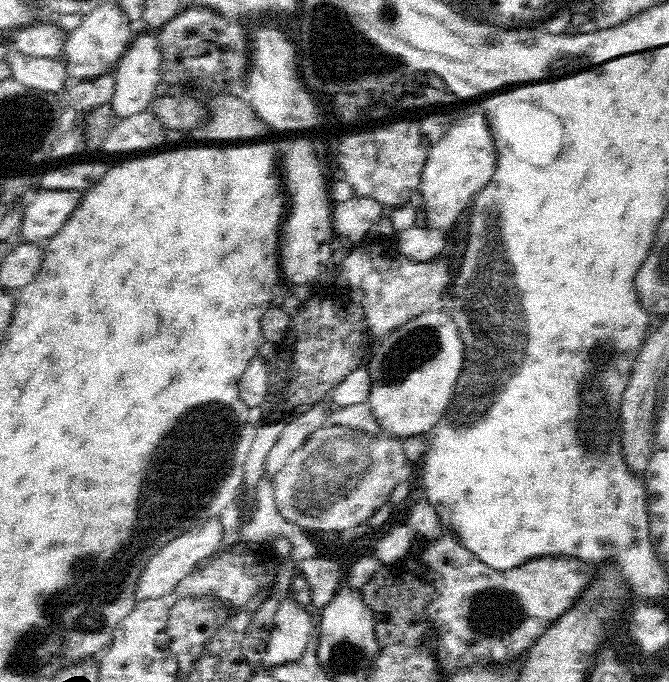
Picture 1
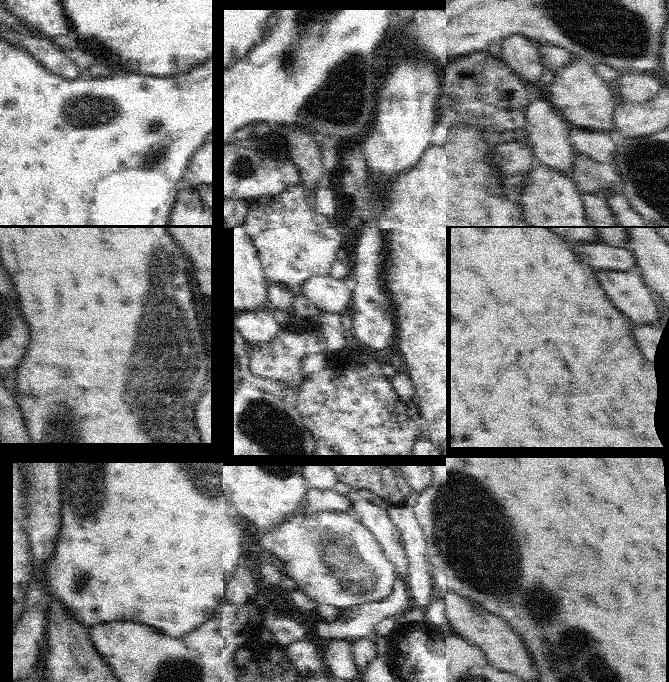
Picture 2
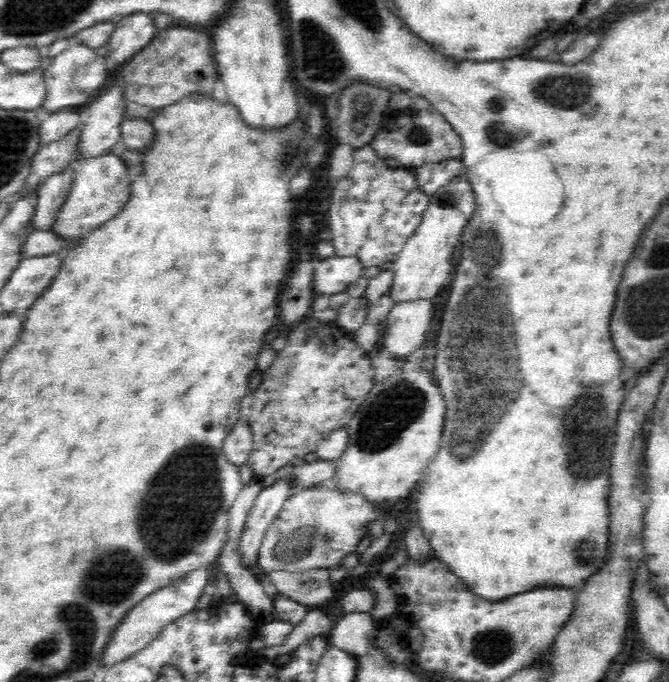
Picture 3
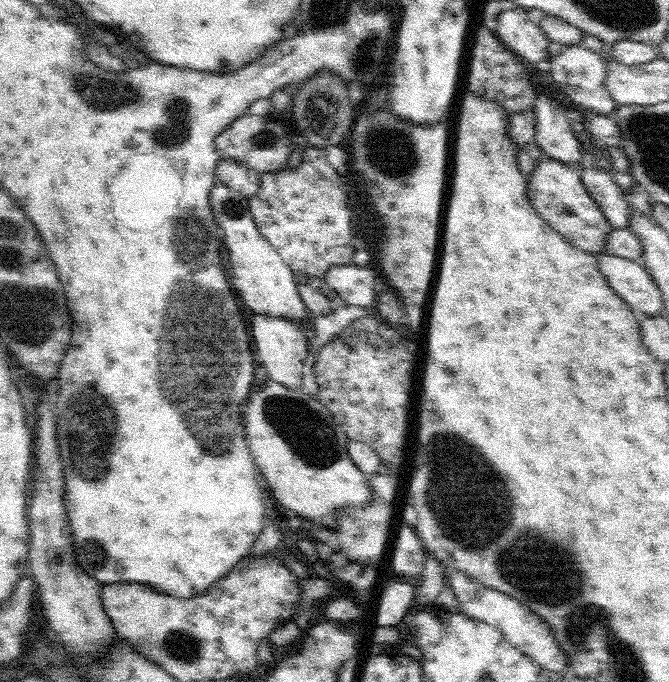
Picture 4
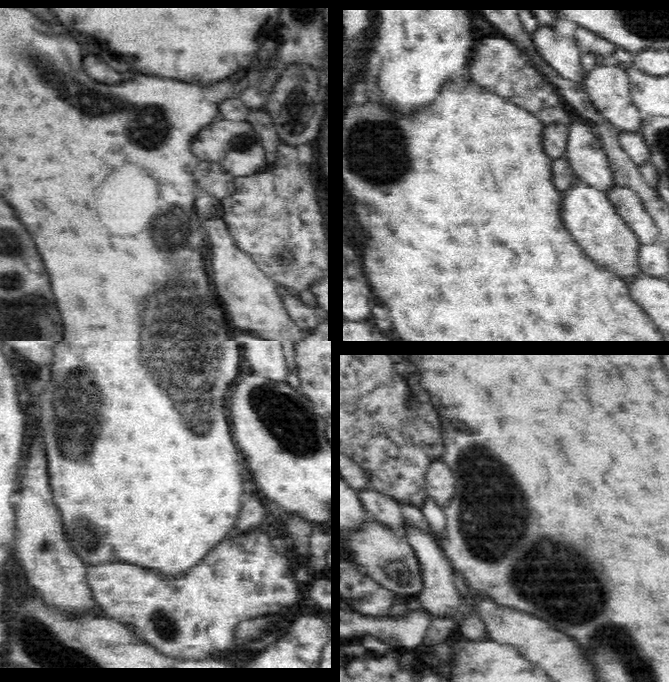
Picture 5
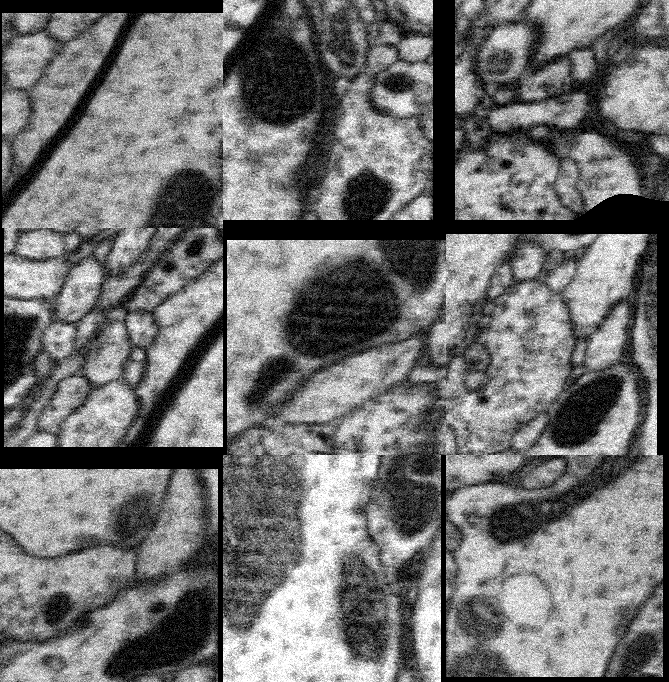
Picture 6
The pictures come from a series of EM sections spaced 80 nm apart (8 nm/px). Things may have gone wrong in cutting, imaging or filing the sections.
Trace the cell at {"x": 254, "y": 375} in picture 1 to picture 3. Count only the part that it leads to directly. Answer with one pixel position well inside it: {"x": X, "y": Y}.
{"x": 235, "y": 450}

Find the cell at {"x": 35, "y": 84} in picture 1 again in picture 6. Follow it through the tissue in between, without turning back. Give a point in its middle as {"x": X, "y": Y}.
{"x": 19, "y": 278}

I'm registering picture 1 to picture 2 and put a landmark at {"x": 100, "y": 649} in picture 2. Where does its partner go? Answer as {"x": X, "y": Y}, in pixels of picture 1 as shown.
{"x": 577, "y": 581}

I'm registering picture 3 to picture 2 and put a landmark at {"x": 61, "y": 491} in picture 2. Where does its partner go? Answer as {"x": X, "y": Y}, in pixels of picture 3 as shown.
{"x": 608, "y": 461}

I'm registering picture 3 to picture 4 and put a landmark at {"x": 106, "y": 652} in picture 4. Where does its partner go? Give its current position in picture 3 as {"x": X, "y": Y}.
{"x": 570, "y": 650}

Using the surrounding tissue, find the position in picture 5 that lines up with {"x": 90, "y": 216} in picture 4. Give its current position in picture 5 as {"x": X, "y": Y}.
{"x": 77, "y": 222}

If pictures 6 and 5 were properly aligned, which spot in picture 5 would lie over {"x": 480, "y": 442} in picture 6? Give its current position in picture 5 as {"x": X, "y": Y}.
{"x": 406, "y": 488}

